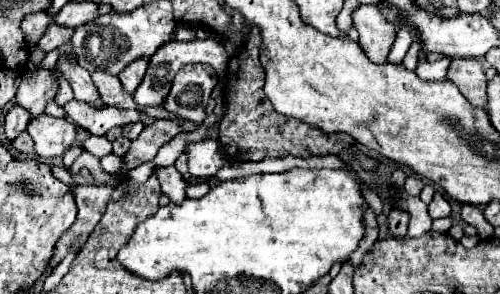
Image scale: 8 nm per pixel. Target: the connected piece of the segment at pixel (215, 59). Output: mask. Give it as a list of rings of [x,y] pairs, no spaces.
[[[207,38],[207,40],[193,40],[193,42],[179,42],[179,40],[171,40],[169,44],[165,44],[165,48],[159,48],[153,58],[149,60],[149,68],[147,68],[147,74],[143,78],[143,82],[139,84],[139,88],[135,90],[135,102],[141,104],[141,106],[159,106],[163,104],[165,96],[169,94],[169,88],[171,88],[171,82],[175,78],[175,72],[179,68],[183,68],[185,64],[189,62],[203,62],[203,64],[209,64],[215,68],[216,73],[220,80],[227,78],[229,52],[225,50],[223,42],[217,40],[217,38]]]

